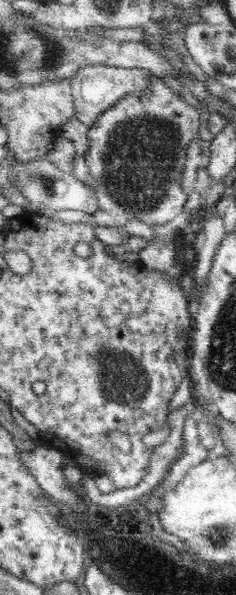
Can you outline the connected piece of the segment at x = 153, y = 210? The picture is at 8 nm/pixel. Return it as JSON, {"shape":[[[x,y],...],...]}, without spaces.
{"shape":[[[155,76],[152,81],[150,89],[142,93],[128,93],[116,105],[108,107],[88,129],[90,149],[84,154],[84,159],[90,174],[98,181],[98,188],[93,191],[100,207],[91,214],[97,226],[125,227],[129,219],[140,220],[150,227],[178,224],[184,215],[188,194],[182,191],[180,181],[188,144],[199,137],[200,111],[168,88],[162,78]]]}

